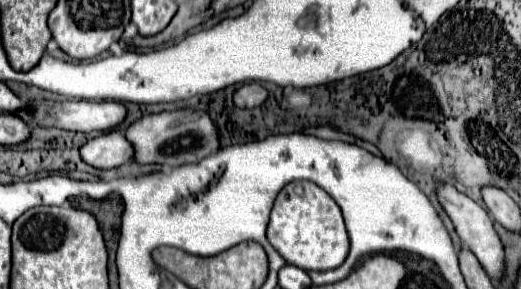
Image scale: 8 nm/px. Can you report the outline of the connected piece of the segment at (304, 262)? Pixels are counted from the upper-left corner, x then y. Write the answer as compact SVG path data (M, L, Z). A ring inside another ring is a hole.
M295 181L281 189L267 227L269 243L289 263L305 271L337 269L349 253L349 237L335 199L311 181Z

